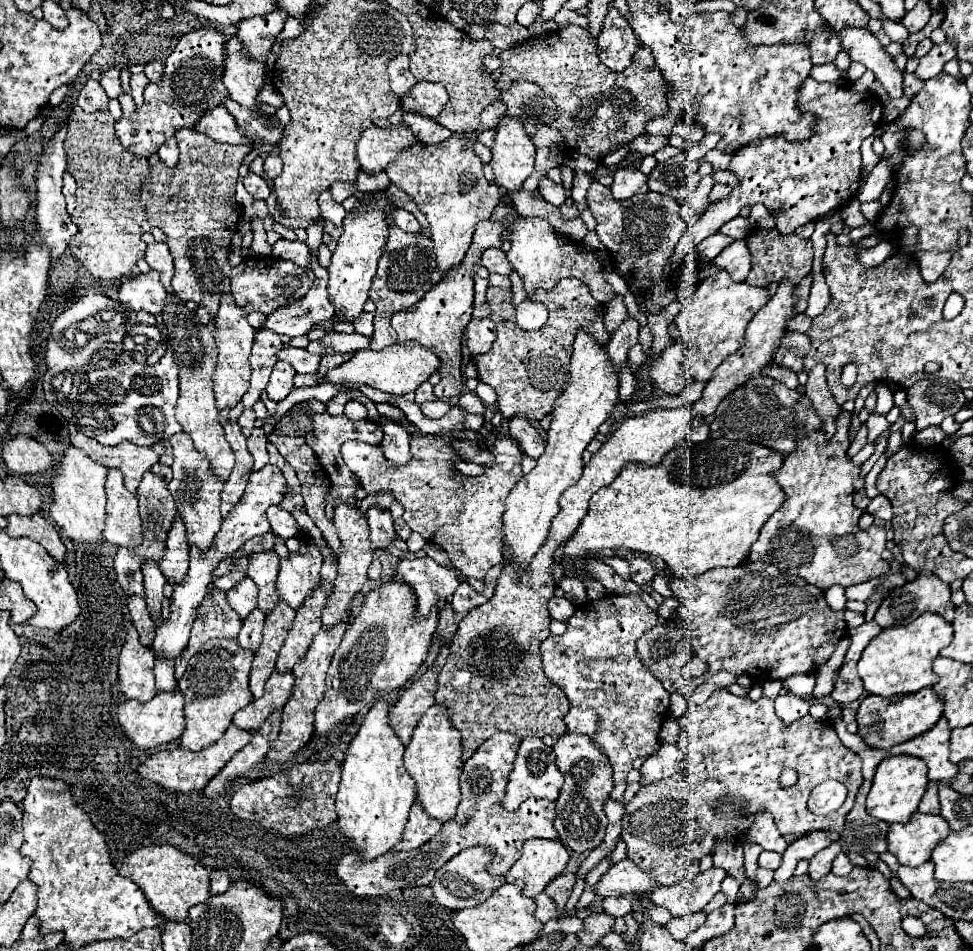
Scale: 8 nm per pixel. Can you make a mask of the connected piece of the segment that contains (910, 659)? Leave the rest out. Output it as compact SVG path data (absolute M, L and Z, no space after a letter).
M934 613L920 615L908 625L882 629L882 633L868 643L858 661L858 673L864 681L864 689L872 695L892 697L932 687L934 683L938 683L938 675L932 673L932 663L938 657L940 649L952 641L952 637L952 625Z

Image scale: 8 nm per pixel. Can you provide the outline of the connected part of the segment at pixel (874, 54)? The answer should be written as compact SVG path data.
M824 25L824 29L842 39L842 51L849 53L852 61L859 61L868 67L892 99L902 97L902 73L894 67L890 55L868 29L846 27L842 31L834 31L830 25Z

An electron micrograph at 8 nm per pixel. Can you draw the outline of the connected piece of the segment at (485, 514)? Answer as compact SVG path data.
M498 433L496 435L496 443L494 447L490 447L490 451L494 453L494 465L486 467L484 475L480 477L466 477L462 473L452 475L452 463L456 457L456 451L452 447L448 447L442 439L426 435L426 437L416 437L410 441L412 447L412 459L406 467L392 467L384 455L382 449L376 445L368 445L362 441L346 441L342 445L342 457L344 463L350 467L350 471L362 479L362 487L366 493L378 493L378 491L390 491L394 495L394 499L404 507L404 521L408 523L408 527L416 533L420 533L426 541L440 545L448 559L452 561L452 565L462 571L466 577L474 577L474 579L484 579L486 571L498 563L504 563L502 557L502 513L504 513L504 501L508 497L508 493L514 489L514 485L522 479L522 451L518 449L514 437Z

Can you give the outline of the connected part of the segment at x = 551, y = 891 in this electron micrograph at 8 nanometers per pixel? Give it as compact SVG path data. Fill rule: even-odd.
M563 872L562 875L558 875L552 883L548 883L548 887L544 889L544 893L556 903L558 907L558 917L564 913L564 907L566 907L566 901L572 893L572 887L574 887L576 876L572 872Z

